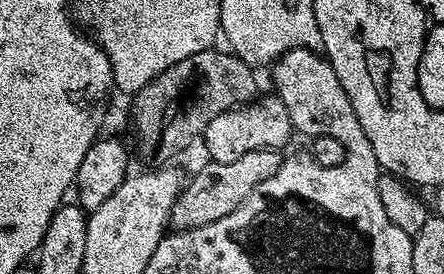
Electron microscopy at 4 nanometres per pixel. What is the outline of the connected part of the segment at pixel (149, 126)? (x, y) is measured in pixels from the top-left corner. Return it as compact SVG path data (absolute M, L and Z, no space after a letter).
M209 49L202 53L194 53L194 57L186 57L186 61L178 61L174 65L170 65L162 73L158 73L158 77L154 77L149 81L141 91L136 92L132 103L132 131L136 134L136 147L134 143L134 151L141 155L144 159L153 159L153 164L164 165L175 155L180 155L192 142L199 140L204 134L206 125L210 125L210 121L214 121L214 117L218 117L222 113L227 111L233 111L236 107L242 107L245 103L251 103L257 98L258 92L256 92L256 75L257 72L246 61L242 61L238 56L232 54L231 50L223 49L224 51L216 51L217 49Z

